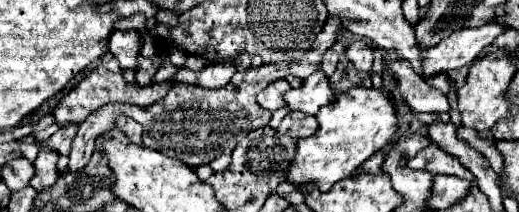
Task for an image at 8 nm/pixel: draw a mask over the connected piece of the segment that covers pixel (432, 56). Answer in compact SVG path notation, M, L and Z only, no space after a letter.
M498 24L456 30L448 38L440 40L436 46L430 46L426 52L422 52L422 76L430 78L470 64L476 54L492 44L494 38L502 32L502 26Z

